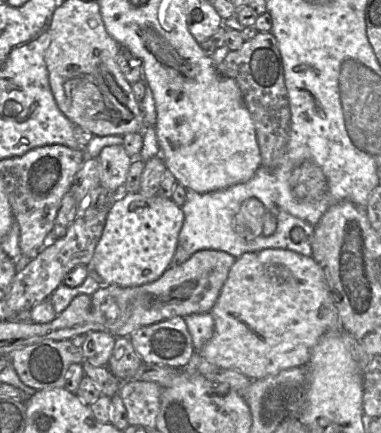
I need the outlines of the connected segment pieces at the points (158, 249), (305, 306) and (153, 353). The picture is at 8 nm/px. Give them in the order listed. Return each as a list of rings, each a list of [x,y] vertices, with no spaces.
[[[139,192],[120,193],[109,209],[91,267],[100,275],[103,284],[128,288],[154,282],[171,265],[183,222],[182,208],[171,198],[145,197]]]
[[[285,249],[247,252],[236,258],[211,314],[214,319],[213,336],[196,353],[214,365],[236,370],[252,380],[305,366],[322,336],[330,332],[342,332],[340,316],[322,268],[312,256]]]
[[[181,316],[142,326],[129,338],[147,364],[185,369],[195,353],[191,335]]]

